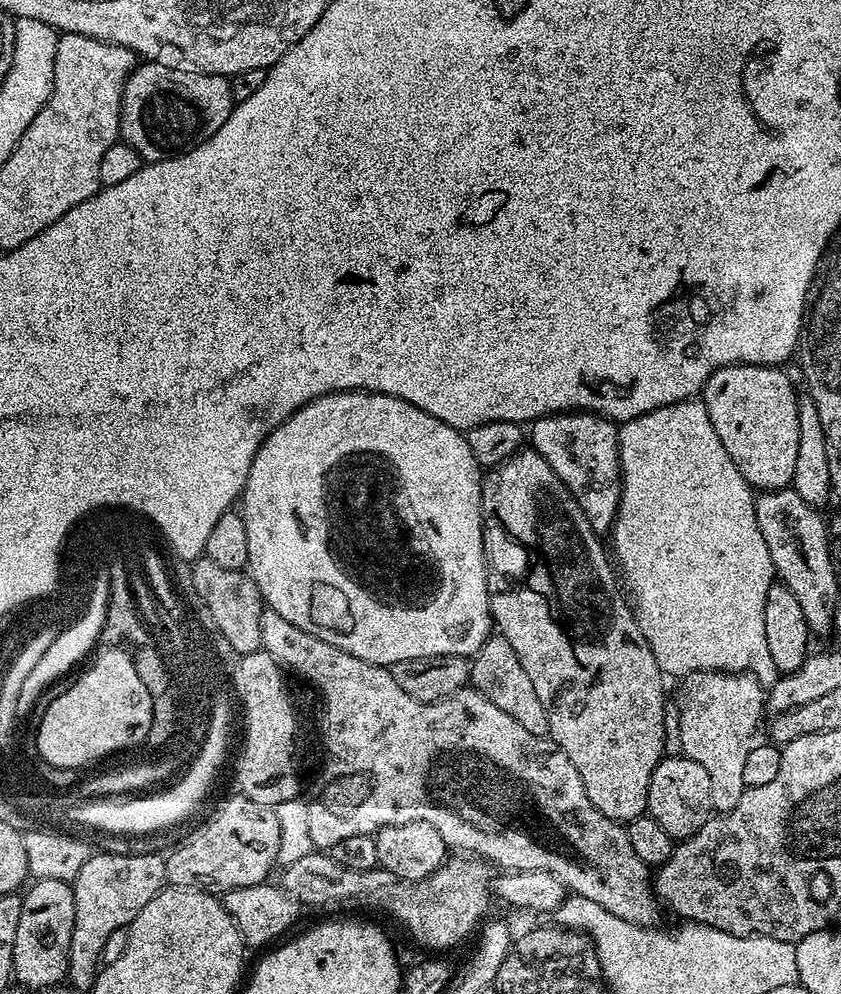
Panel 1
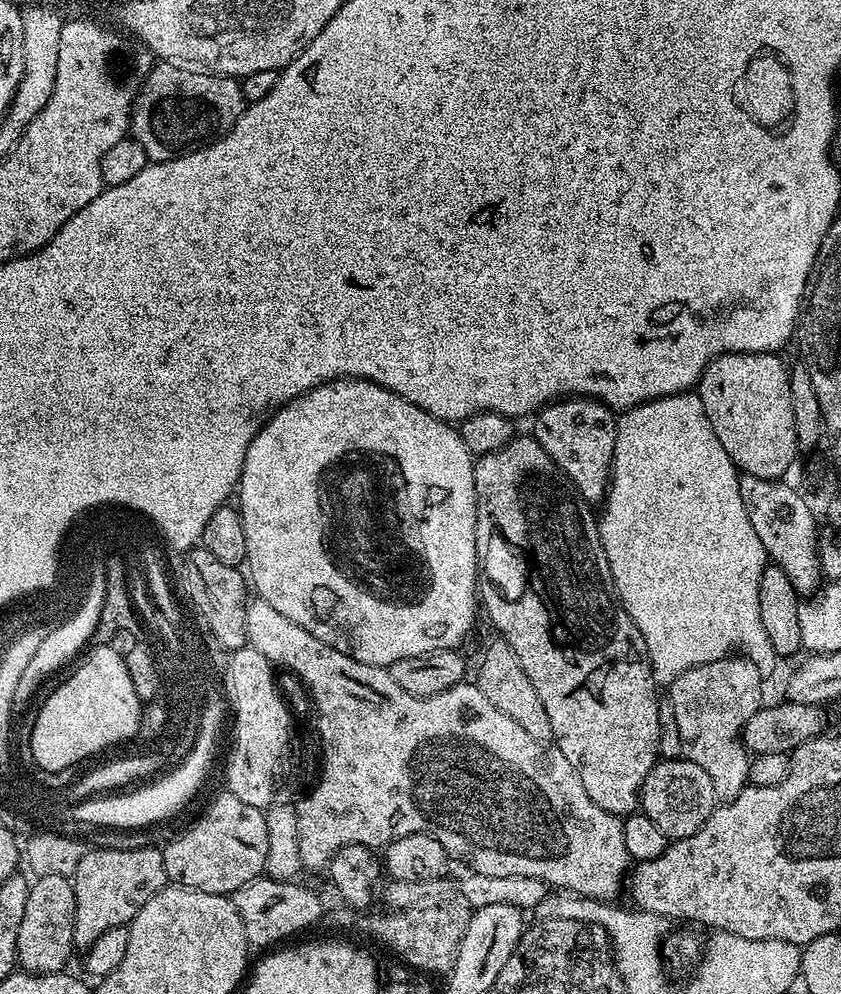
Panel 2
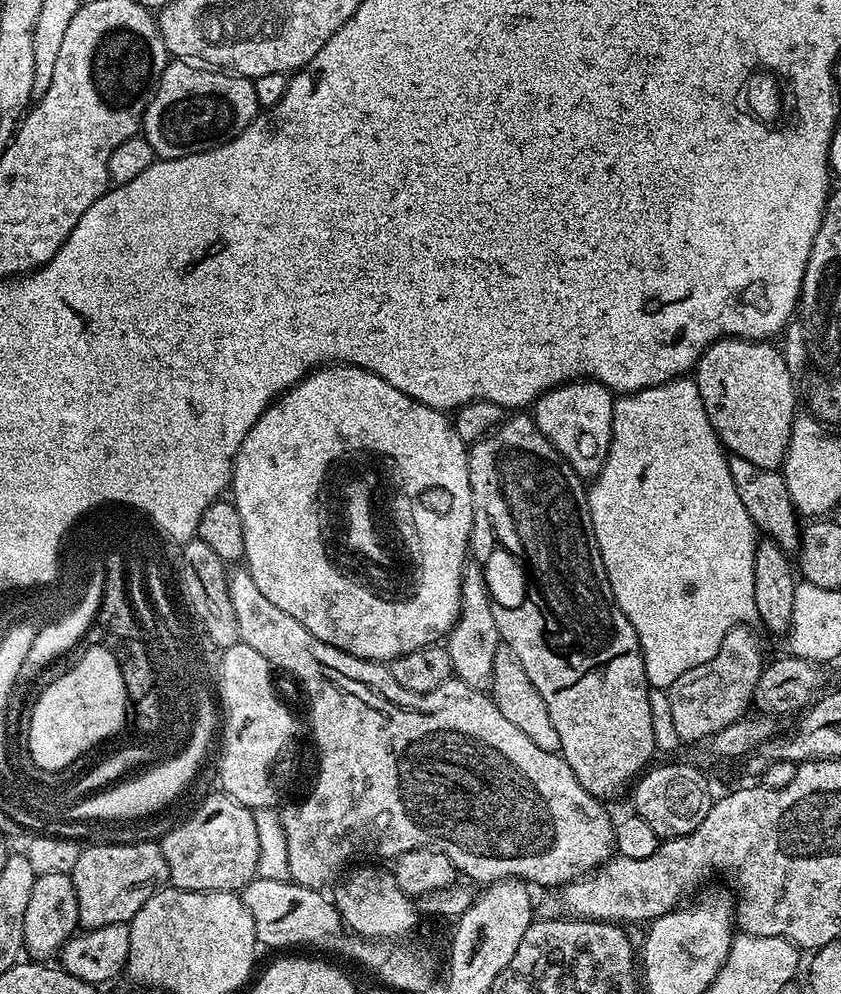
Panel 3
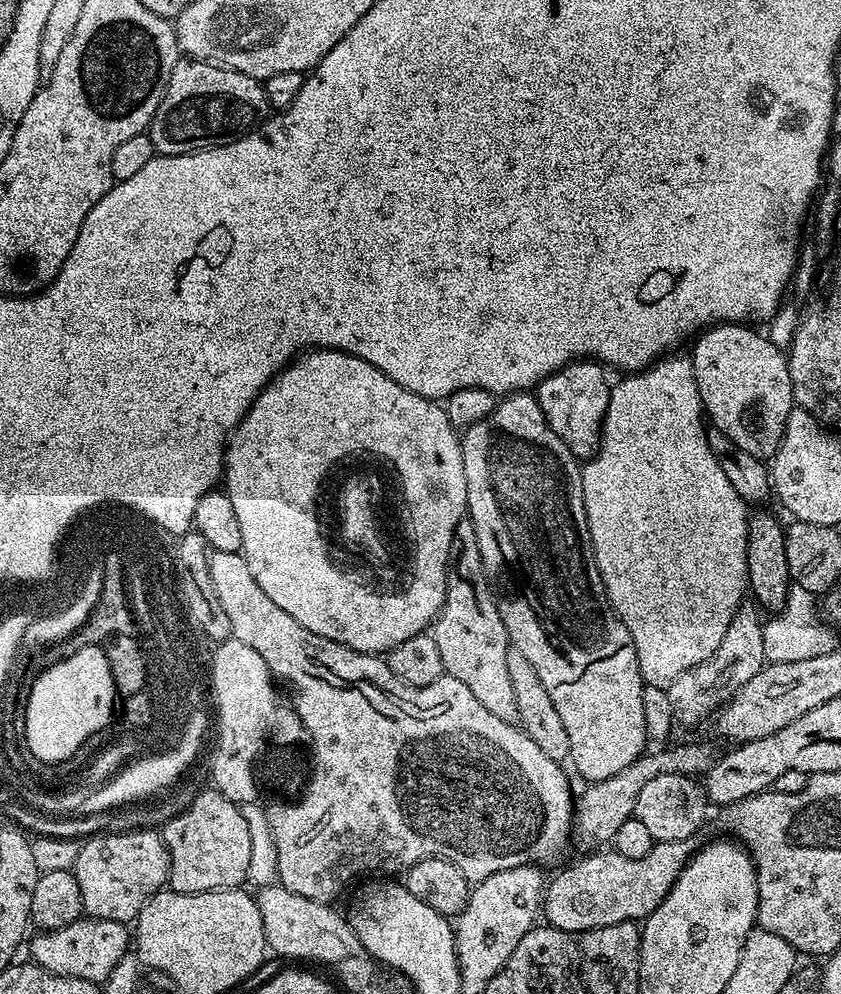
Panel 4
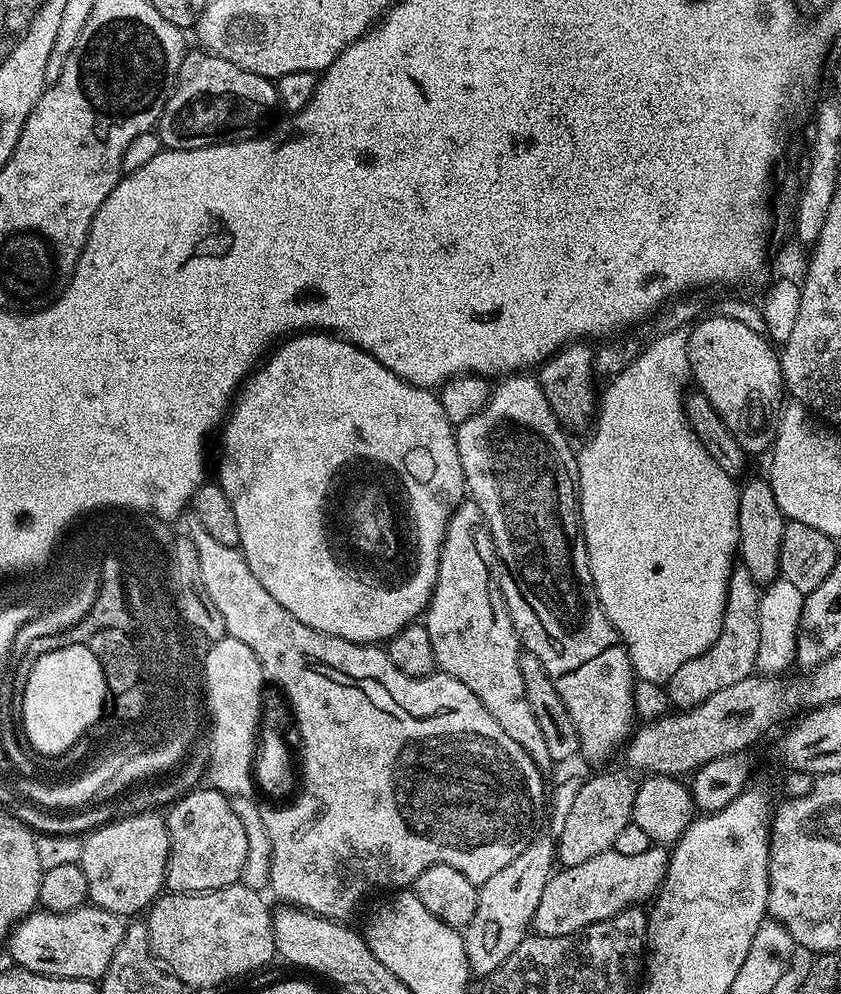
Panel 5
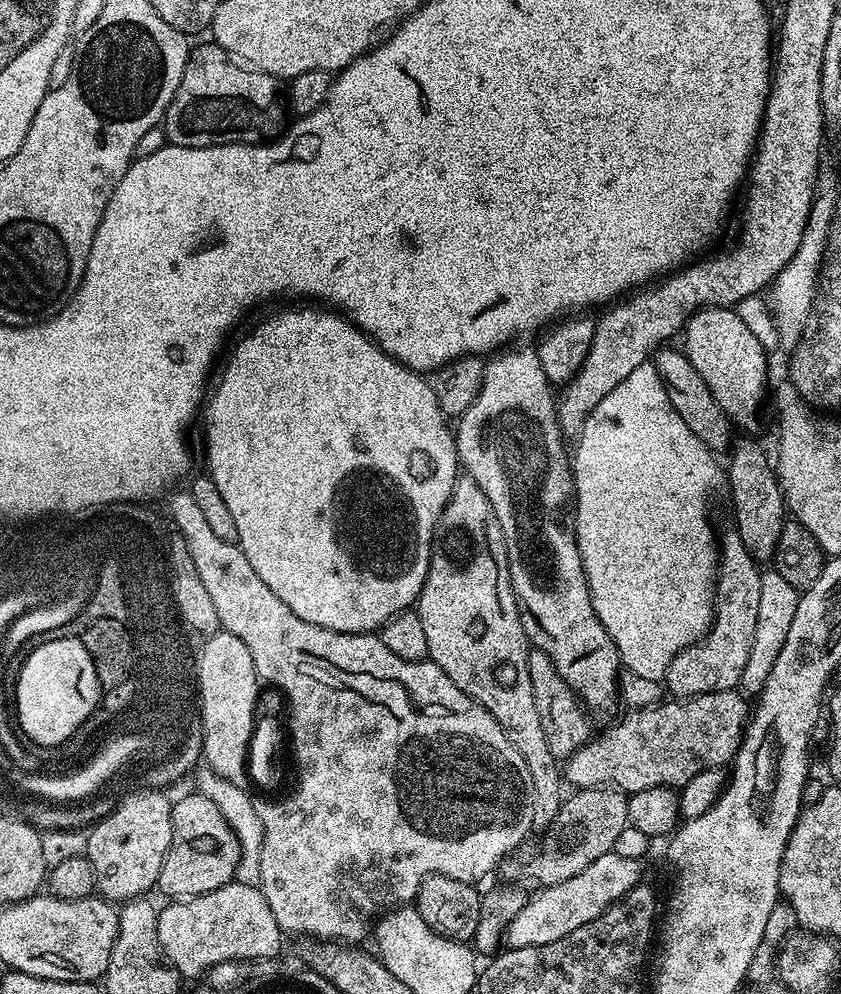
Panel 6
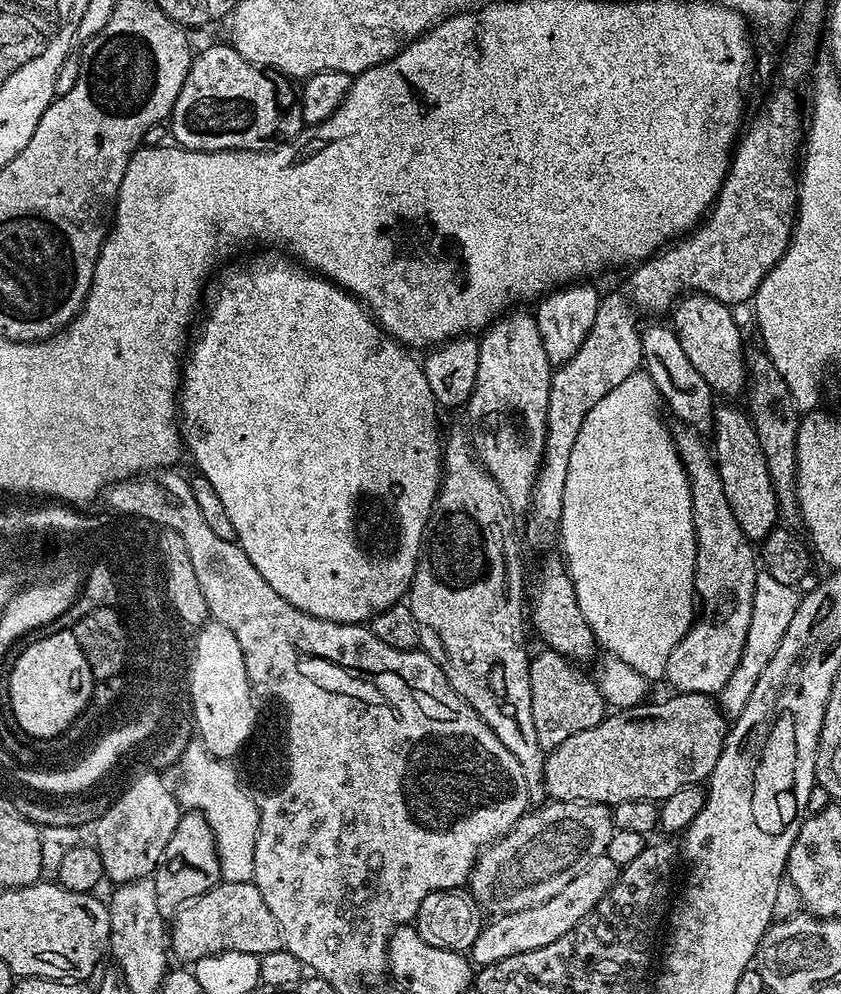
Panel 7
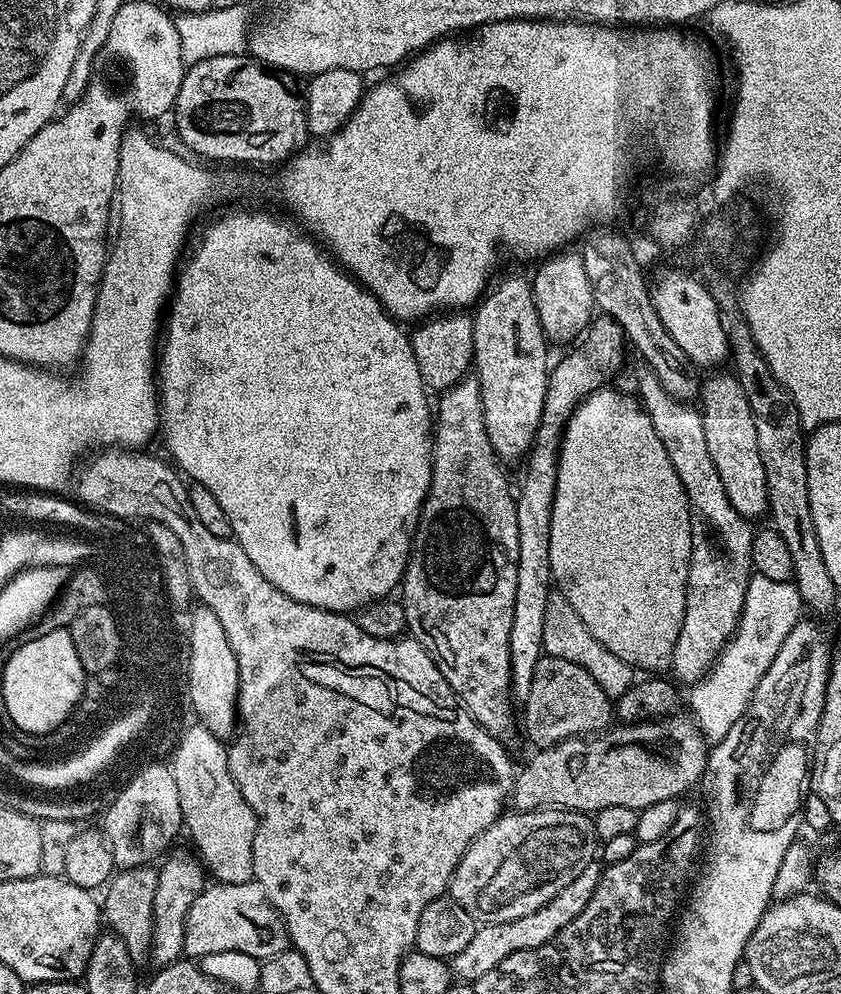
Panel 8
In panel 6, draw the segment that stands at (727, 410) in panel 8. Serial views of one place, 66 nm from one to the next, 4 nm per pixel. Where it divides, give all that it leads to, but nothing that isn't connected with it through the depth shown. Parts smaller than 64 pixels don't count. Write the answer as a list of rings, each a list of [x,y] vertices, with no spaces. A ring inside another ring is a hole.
[[[744,438],[731,445],[730,455],[726,460],[726,488],[732,495],[732,516],[736,519],[734,531],[742,538],[742,546],[750,550],[757,562],[771,561],[776,555],[778,534],[786,522],[784,495],[776,477],[773,461],[764,453],[756,438]]]

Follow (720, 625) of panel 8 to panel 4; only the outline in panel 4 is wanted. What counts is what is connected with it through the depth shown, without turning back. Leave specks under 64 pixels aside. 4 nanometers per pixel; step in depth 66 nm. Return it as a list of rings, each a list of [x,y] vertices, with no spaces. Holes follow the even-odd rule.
[[[745,602],[734,614],[722,643],[706,662],[698,662],[698,666],[690,666],[686,674],[674,678],[674,682],[668,687],[668,711],[673,717],[676,716],[684,724],[700,724],[704,719],[719,712],[720,707],[758,670],[764,667],[766,661],[762,650],[762,616],[757,605],[752,602]],[[757,612],[757,613],[756,613]]]

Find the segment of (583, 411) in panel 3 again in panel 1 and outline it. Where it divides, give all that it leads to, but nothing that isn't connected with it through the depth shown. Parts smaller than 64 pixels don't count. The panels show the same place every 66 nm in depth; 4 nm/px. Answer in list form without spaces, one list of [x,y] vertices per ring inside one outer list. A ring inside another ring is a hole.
[[[558,412],[530,424],[531,451],[546,458],[568,493],[582,506],[586,522],[598,534],[611,529],[620,501],[620,434],[617,425],[595,412]]]

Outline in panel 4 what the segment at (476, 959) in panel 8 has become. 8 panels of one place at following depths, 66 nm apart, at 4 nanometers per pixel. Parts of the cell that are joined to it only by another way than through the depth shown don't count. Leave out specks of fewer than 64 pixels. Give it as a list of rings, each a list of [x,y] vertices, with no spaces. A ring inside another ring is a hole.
[[[692,840],[678,842],[653,843],[646,858],[622,858],[615,850],[596,850],[593,856],[584,856],[577,864],[564,868],[553,880],[547,881],[542,893],[542,916],[551,927],[559,932],[585,932],[602,926],[614,926],[618,922],[643,921],[670,894],[674,882],[681,870],[692,858],[694,844]]]

